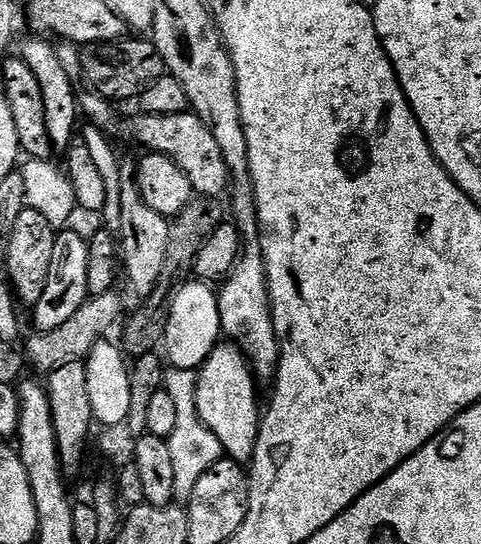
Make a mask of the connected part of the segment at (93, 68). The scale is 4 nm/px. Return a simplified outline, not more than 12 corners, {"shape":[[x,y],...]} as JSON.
{"shape":[[153,39],[81,49],[84,81],[111,102],[167,75]]}

